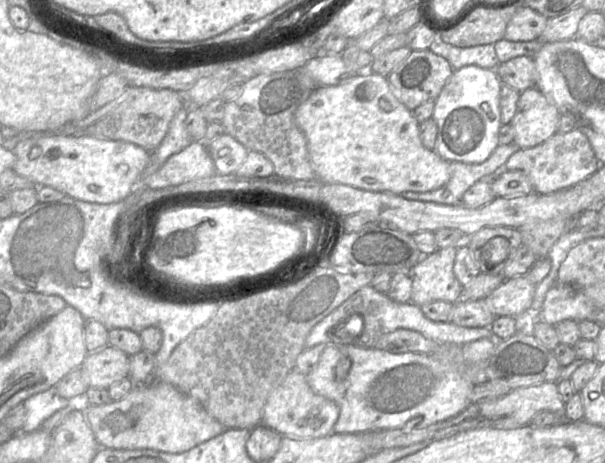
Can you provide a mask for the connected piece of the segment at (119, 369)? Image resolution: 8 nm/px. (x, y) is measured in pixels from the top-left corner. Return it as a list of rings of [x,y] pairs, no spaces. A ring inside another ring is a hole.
[[[108,344],[98,351],[88,353],[79,369],[88,387],[109,389],[129,377],[130,356]]]

